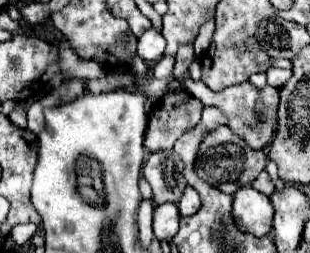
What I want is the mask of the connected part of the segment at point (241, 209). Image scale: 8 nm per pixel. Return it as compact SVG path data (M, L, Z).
M250 185L238 189L234 195L232 213L236 225L254 237L264 237L272 231L274 207L264 193L252 189Z

